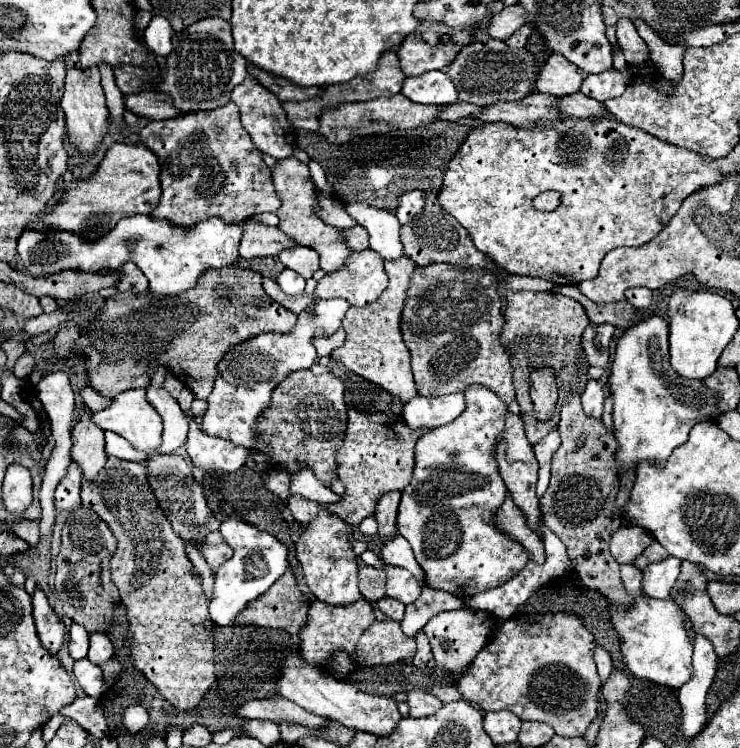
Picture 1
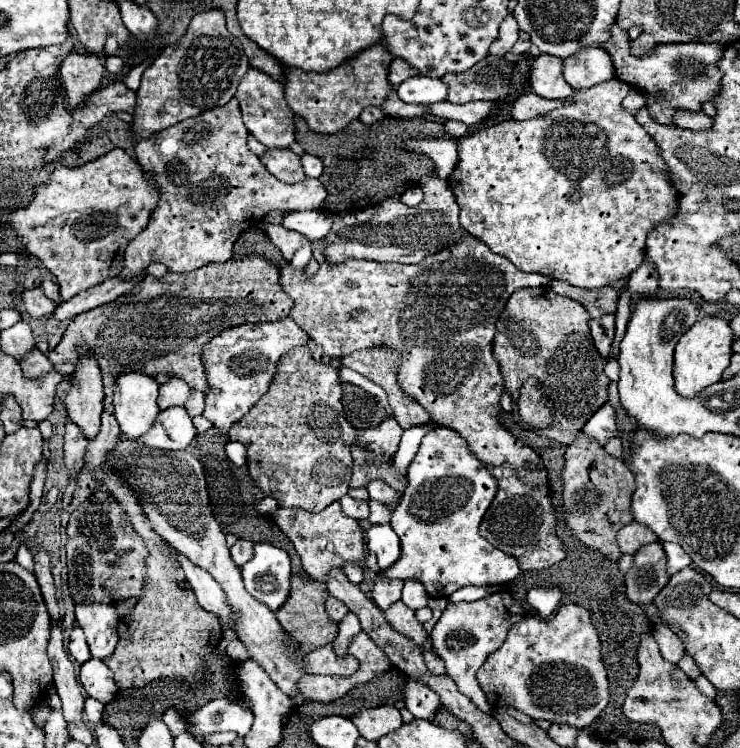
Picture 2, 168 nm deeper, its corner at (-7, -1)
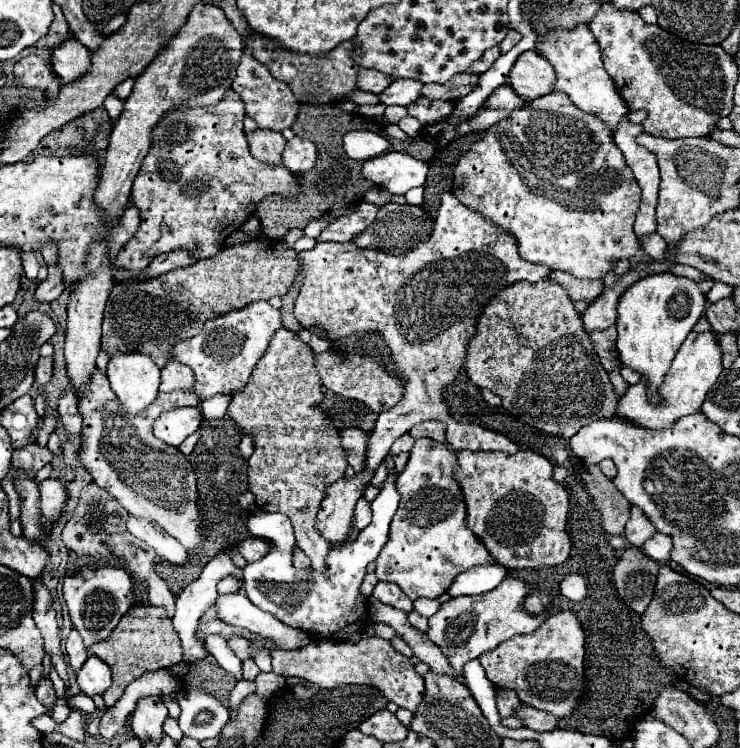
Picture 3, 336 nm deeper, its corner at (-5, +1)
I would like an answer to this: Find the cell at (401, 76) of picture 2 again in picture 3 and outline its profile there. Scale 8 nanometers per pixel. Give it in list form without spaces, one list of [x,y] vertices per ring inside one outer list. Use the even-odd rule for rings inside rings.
[[[358,69],[358,79],[356,79],[356,87],[360,91],[366,93],[382,93],[394,79],[390,79],[388,75],[376,71],[376,69]]]

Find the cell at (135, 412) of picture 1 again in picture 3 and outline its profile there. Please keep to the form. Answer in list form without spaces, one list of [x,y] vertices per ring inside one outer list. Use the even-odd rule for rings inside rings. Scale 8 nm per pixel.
[[[116,353],[108,363],[108,379],[122,407],[136,415],[156,399],[160,369],[144,353]]]

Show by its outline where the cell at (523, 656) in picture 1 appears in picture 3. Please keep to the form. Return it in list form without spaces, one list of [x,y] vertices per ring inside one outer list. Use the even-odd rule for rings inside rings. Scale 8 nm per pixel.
[[[560,611],[548,617],[540,629],[512,637],[494,651],[482,653],[480,663],[496,687],[512,687],[522,703],[566,717],[574,711],[584,691],[584,639],[578,617],[572,611]]]

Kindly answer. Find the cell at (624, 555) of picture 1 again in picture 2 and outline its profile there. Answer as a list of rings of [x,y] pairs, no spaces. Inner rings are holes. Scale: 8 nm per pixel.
[[[628,523],[626,527],[622,527],[616,535],[616,541],[618,541],[618,547],[622,553],[626,555],[636,555],[636,551],[648,543],[654,543],[658,541],[658,537],[646,527],[646,525],[640,525],[640,523]]]

